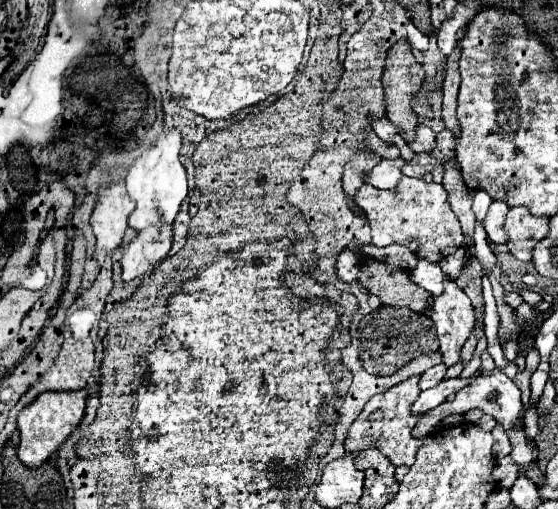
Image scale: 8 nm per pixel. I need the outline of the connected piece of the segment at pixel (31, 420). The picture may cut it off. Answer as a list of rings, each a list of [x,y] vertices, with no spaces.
[[[44,392],[30,406],[26,406],[18,414],[18,430],[20,430],[20,446],[18,458],[28,468],[42,466],[78,428],[84,408],[86,408],[88,392]]]

